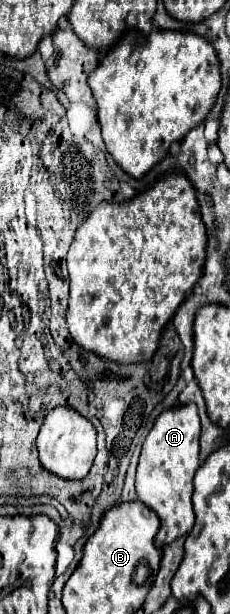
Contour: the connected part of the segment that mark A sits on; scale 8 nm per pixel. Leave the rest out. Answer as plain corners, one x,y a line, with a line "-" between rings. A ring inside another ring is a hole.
185,404
181,408
169,408
161,412
143,442
143,450
137,464
137,498
157,512
161,518
161,528
155,536
157,546
165,546
171,540
185,536
193,528
193,476
199,468
199,414
195,404

